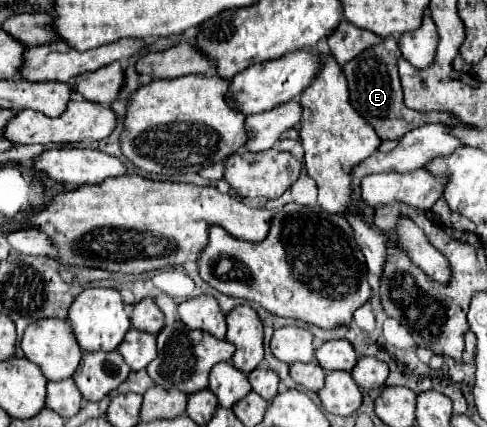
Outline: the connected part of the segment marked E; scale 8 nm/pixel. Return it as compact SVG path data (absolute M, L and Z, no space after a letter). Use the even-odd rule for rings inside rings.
M388 39L382 41L382 45L374 45L366 51L362 51L358 57L348 61L342 69L348 77L350 87L350 103L354 109L376 129L380 139L402 139L404 133L408 133L414 127L426 125L426 123L448 123L456 125L458 121L448 113L416 113L402 103L402 87L398 79L398 61L400 51L396 45L388 45Z

